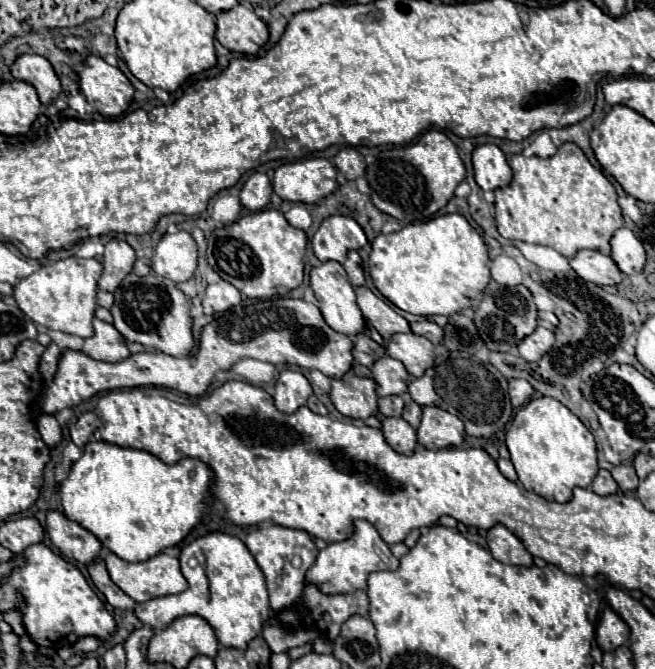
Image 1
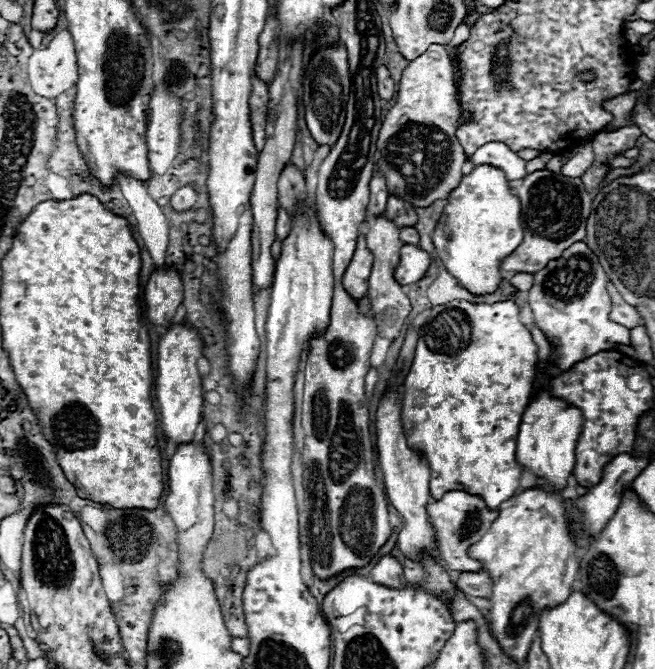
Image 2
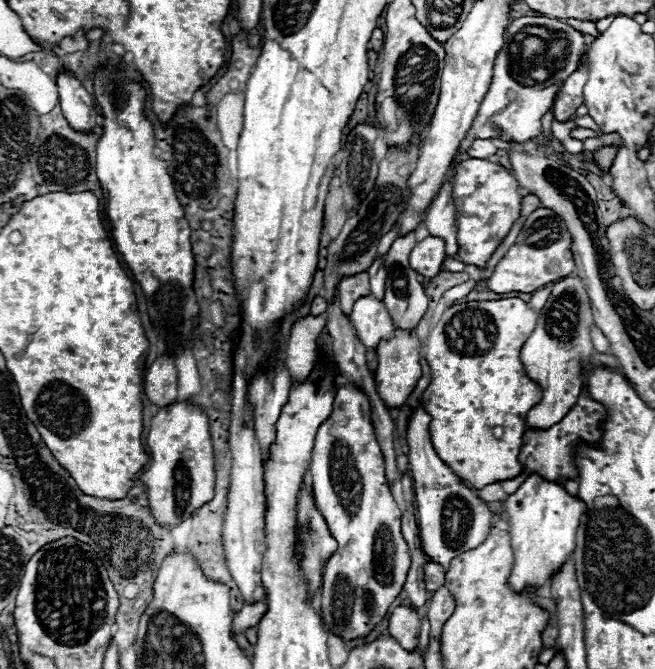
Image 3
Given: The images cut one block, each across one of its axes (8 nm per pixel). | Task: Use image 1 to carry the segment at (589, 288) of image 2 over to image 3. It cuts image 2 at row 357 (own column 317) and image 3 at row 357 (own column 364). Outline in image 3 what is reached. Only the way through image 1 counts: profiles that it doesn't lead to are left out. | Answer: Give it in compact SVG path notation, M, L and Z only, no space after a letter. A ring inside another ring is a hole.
M566 276L560 282L552 284L552 296L540 312L536 330L524 342L520 358L526 368L526 374L540 386L540 402L528 410L524 422L528 428L546 430L552 424L558 424L570 408L576 404L582 392L582 366L594 352L590 340L590 326L594 324L592 306L588 292L578 276Z

